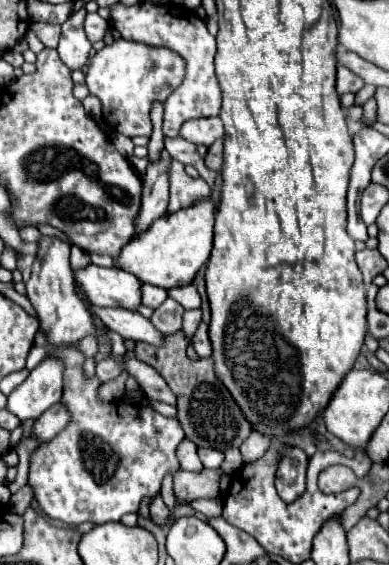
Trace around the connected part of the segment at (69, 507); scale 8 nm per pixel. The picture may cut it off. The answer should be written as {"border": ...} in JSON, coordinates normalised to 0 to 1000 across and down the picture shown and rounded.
{"border":[[[195,618],[144,621],[134,628],[154,632],[170,642],[159,713],[175,720],[175,727],[185,727],[185,745],[159,766],[149,766],[134,781],[113,784],[82,805],[72,855],[87,862],[87,880],[108,908],[129,919],[154,919],[159,926],[180,933],[195,933],[216,922],[242,922],[252,929],[278,922],[308,922],[314,912],[355,904],[360,883],[370,876],[401,880],[401,873],[411,869],[416,848],[432,834],[458,834],[452,791],[473,773],[468,756],[452,742],[422,738],[386,720],[329,717],[319,706],[257,713],[252,710],[257,671],[252,667],[221,671],[211,664],[216,628],[201,625]]]}

